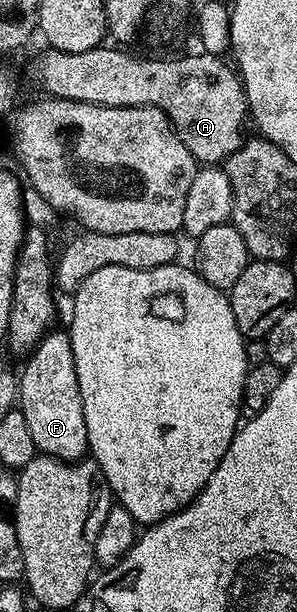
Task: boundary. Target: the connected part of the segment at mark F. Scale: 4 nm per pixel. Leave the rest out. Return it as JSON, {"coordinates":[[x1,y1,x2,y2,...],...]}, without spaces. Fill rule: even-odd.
{"coordinates":[[53,329,23,360,24,372,18,375,18,410,26,417,26,425,30,428,30,437,34,437,34,445,41,455,51,455,54,459,75,461,89,454,88,434,86,433,86,417,82,409,82,393,78,389,78,373,74,369,74,349,72,337,67,330]]}

